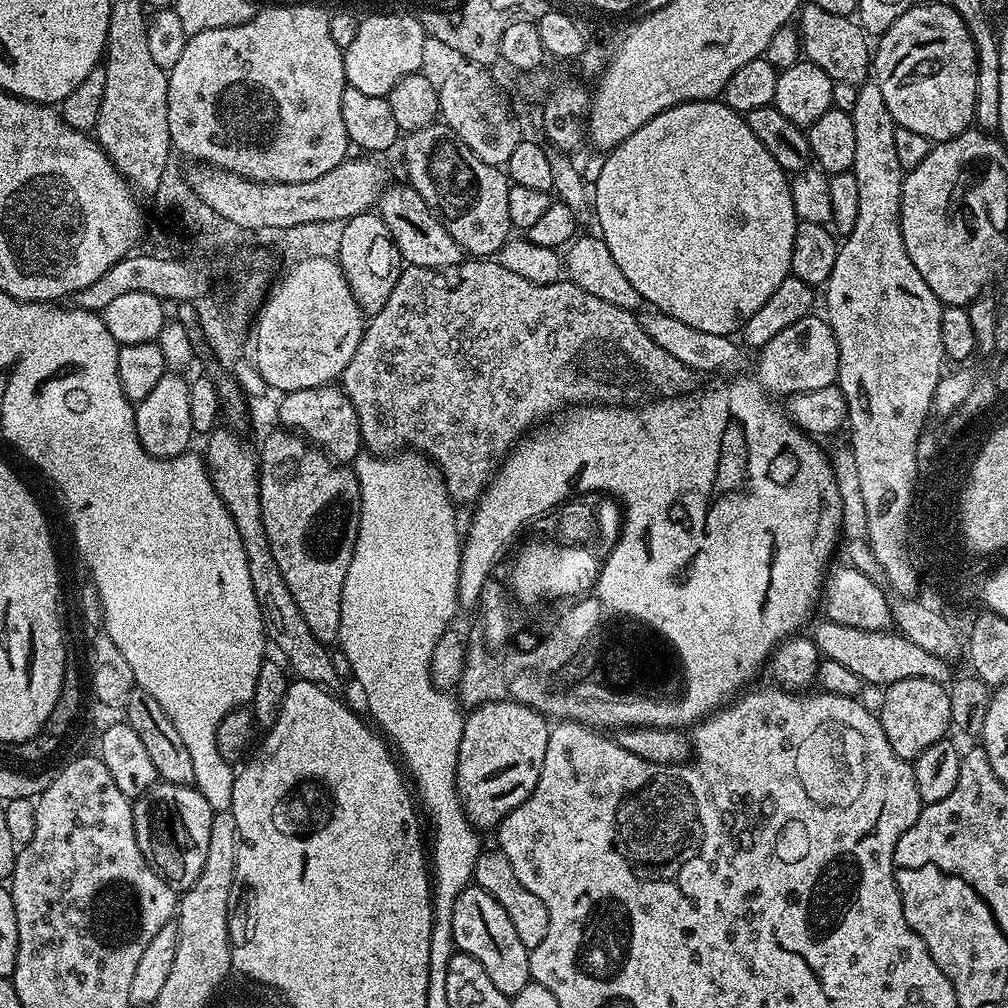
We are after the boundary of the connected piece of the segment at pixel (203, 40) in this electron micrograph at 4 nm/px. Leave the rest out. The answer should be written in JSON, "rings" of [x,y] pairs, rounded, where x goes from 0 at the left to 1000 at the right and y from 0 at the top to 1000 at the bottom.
{"rings":[[[278,4],[275,8],[262,8],[255,11],[242,24],[224,26],[212,30],[200,30],[187,36],[184,49],[178,55],[167,73],[167,116],[169,117],[169,137],[172,148],[180,151],[190,161],[201,161],[212,167],[222,167],[237,175],[256,181],[308,181],[327,173],[331,165],[346,158],[347,144],[343,124],[339,122],[339,93],[343,86],[341,78],[341,53],[327,34],[326,13],[313,8],[310,4]]]}

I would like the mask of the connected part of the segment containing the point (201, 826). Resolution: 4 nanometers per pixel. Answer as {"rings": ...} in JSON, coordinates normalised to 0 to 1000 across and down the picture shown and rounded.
{"rings":[[[158,775],[132,797],[131,811],[138,842],[147,856],[177,885],[186,884],[200,867],[212,810],[205,789],[189,779]]]}

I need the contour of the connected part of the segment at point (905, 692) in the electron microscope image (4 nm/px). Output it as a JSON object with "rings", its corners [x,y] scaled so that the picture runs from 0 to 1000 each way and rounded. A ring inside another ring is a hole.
{"rings":[[[899,673],[895,677],[880,680],[876,687],[877,695],[871,701],[873,719],[879,724],[879,734],[891,752],[908,756],[919,740],[927,740],[927,736],[941,729],[944,713],[938,680],[919,673]]]}

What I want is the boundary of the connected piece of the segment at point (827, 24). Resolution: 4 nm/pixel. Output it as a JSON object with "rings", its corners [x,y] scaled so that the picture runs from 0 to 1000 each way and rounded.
{"rings":[[[802,2],[792,13],[792,31],[797,59],[808,65],[815,65],[819,73],[830,83],[854,84],[863,75],[863,43],[856,28],[845,16],[822,14],[809,2]]]}

